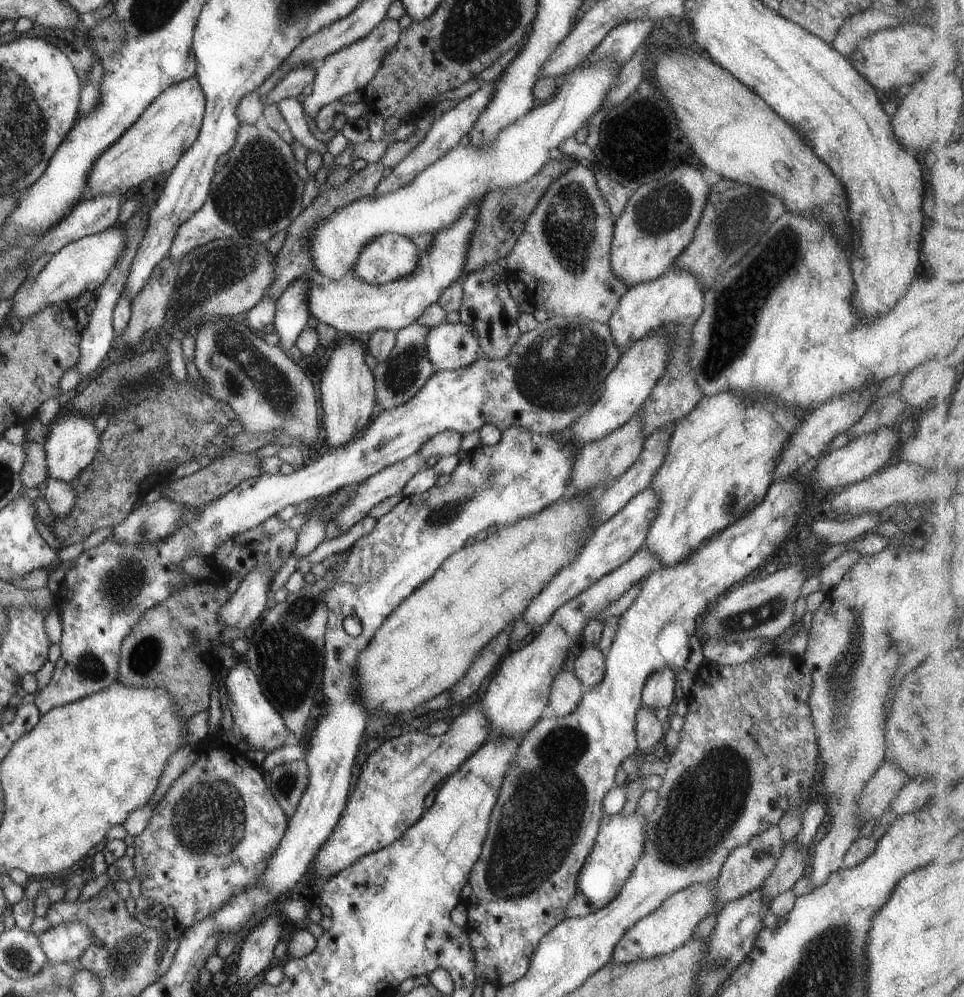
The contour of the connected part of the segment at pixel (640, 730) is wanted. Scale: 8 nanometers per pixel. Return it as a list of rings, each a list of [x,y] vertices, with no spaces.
[[[641,705],[636,717],[636,738],[638,749],[652,750],[663,744],[666,724],[660,722],[655,711]]]

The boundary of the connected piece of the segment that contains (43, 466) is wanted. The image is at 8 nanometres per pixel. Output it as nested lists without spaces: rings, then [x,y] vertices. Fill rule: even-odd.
[[[25,441],[23,445],[26,451],[25,463],[20,471],[23,488],[36,488],[49,477],[47,451],[40,443]]]

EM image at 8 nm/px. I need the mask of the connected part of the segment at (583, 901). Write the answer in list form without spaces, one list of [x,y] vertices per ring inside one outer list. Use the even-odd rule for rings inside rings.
[[[634,811],[627,816],[621,813],[604,815],[600,830],[580,874],[576,887],[576,896],[565,911],[565,918],[581,917],[606,906],[621,891],[624,883],[632,874],[637,860],[643,855],[647,832],[647,818]]]

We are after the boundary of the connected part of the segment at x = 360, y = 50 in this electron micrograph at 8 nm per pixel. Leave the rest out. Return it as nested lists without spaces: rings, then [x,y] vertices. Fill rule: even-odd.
[[[386,18],[362,40],[327,56],[322,63],[316,66],[317,74],[313,80],[313,92],[303,102],[305,116],[313,119],[317,112],[327,104],[340,101],[343,96],[351,93],[360,95],[362,89],[376,76],[384,56],[394,48],[401,32],[398,21]]]

